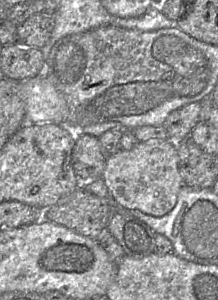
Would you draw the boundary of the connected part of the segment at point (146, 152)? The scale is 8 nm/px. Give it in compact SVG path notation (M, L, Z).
M162 139L138 141L130 150L107 155L102 179L118 208L162 217L174 208L182 188L176 142Z

